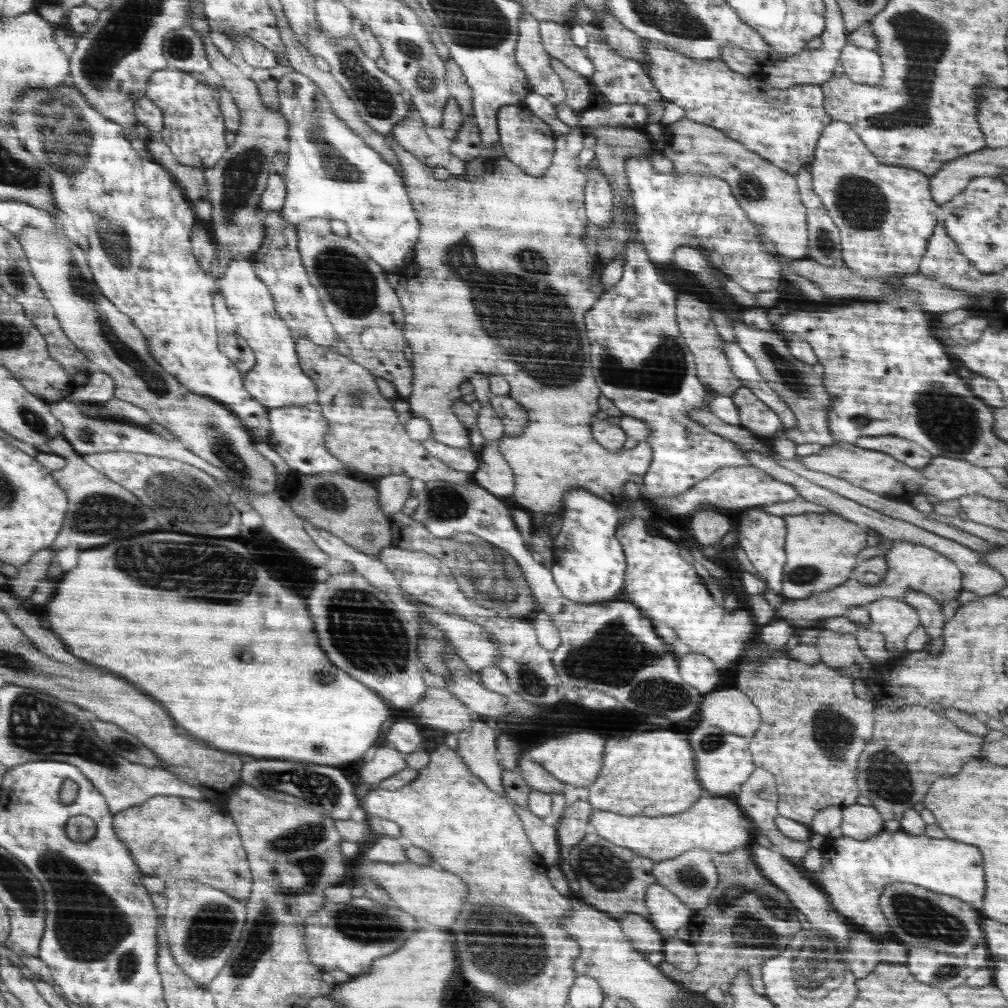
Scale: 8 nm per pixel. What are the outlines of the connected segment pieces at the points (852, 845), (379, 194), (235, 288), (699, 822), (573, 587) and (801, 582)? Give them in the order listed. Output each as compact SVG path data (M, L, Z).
M883 830L867 840L848 836L826 837L819 849L822 866L816 874L815 883L844 918L850 918L854 926L862 926L876 934L886 934L890 928L880 910L883 890L896 882L922 886L926 890L964 899L983 908L986 896L986 867L982 852L976 846L968 846L948 838L937 840L925 834L914 835L906 831Z
M296 71L282 75L277 84L277 93L279 109L289 124L288 163L284 172L287 197L280 210L283 219L296 225L316 217L343 223L347 226L349 237L356 239L364 250L368 250L367 254L374 262L386 270L400 271L404 267L408 250L418 240L420 225L398 170L335 114L330 99L310 76Z
M236 257L223 280L223 293L236 317L237 334L248 344L255 364L243 375L243 385L265 408L306 406L319 400L318 385L303 371L291 327L275 309L275 299L259 275L250 257Z
M704 795L686 813L674 816L650 817L647 815L620 815L606 810L592 812L589 827L600 837L626 847L655 862L680 857L694 849L715 853L731 853L736 848L746 849L746 844L754 836L750 820L740 812L740 808L728 798L712 798Z
M575 486L563 498L563 512L561 513L563 526L554 540L554 564L551 573L554 575L556 586L559 587L564 598L580 604L604 603L604 600L615 600L622 592L624 586L624 570L626 570L627 556L619 540L614 538L617 534L616 524L621 517L621 510L616 510L612 502L600 498L587 487Z
M804 513L783 517L787 526L785 551L786 562L783 568L783 589L780 594L787 599L805 599L810 595L824 592L844 584L850 578L854 566L854 556L866 548L868 533L855 522L834 513Z

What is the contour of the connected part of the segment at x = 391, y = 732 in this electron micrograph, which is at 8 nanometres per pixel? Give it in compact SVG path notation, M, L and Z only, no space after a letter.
M396 720L392 726L388 727L385 734L383 746L394 746L396 750L408 755L411 752L423 750L424 740L422 739L422 726L416 726L406 720Z

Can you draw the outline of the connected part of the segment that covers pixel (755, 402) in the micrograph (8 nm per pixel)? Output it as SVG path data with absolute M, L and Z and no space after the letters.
M740 387L731 398L739 406L740 425L761 438L774 438L786 428L782 419L749 388Z

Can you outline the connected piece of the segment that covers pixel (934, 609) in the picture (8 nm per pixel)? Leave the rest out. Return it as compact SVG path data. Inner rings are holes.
M920 590L908 592L904 602L915 607L915 610L919 612L920 622L923 622L923 627L932 639L943 637L946 618L942 613L940 602Z

